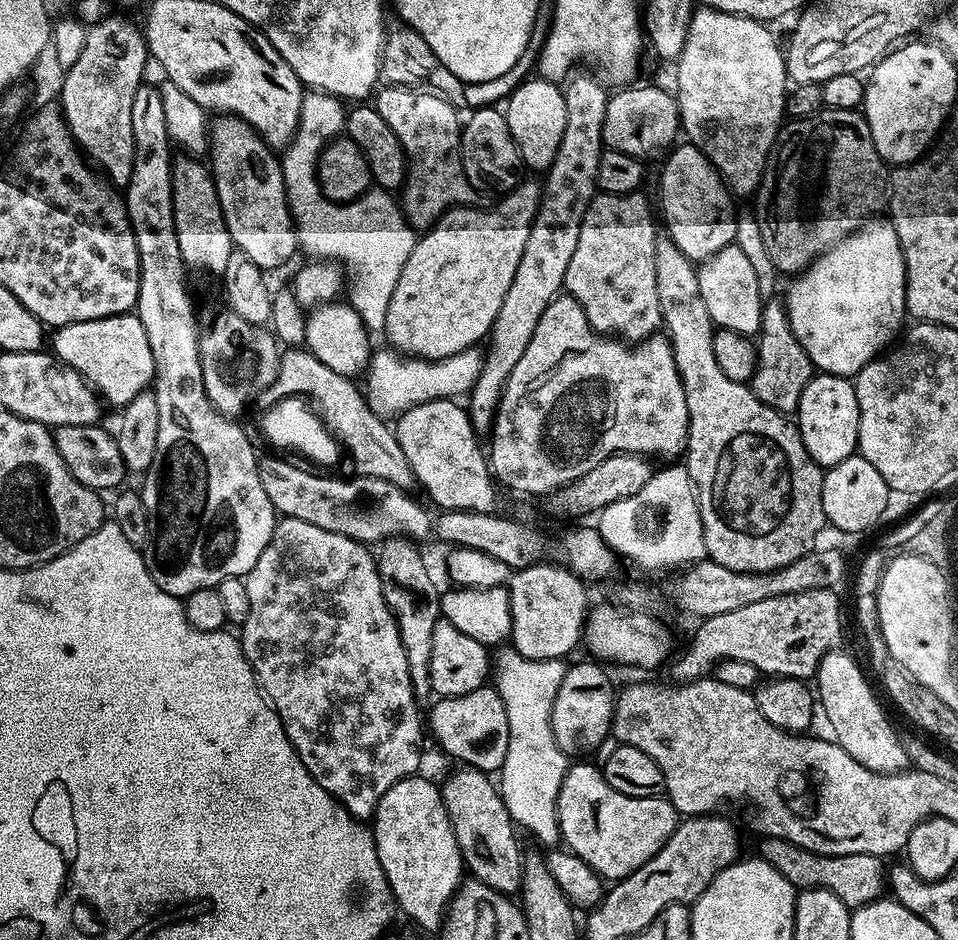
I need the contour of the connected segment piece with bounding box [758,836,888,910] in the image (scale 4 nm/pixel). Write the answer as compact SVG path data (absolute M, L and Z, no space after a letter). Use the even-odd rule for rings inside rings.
M764 836L761 839L759 859L765 860L786 882L790 882L797 890L821 888L830 890L830 894L838 894L842 902L850 910L855 910L874 902L883 895L886 888L887 869L885 861L870 854L814 854L802 846L794 846L794 842L786 842L782 838Z

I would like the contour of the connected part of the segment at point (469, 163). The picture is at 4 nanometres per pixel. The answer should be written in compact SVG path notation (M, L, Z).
M485 106L471 114L473 116L463 121L460 130L460 161L464 167L464 177L477 190L484 191L485 188L488 192L500 192L496 194L514 191L522 183L526 169L503 111L496 106Z

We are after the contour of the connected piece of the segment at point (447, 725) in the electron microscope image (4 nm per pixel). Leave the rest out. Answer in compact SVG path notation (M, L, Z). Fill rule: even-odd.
M485 686L478 690L470 690L470 694L461 696L442 696L435 701L432 713L427 713L426 728L436 739L436 744L448 756L453 756L456 762L469 768L476 768L479 772L489 774L499 773L506 762L506 746L510 742L510 726L506 722L506 706L502 706L502 698L495 687Z

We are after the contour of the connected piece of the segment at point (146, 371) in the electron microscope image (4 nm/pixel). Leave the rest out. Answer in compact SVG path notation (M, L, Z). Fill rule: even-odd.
M135 314L74 322L55 329L53 336L56 337L51 337L50 348L56 359L82 374L107 403L109 400L117 406L129 404L153 383L156 371L150 338L146 338L146 330Z

